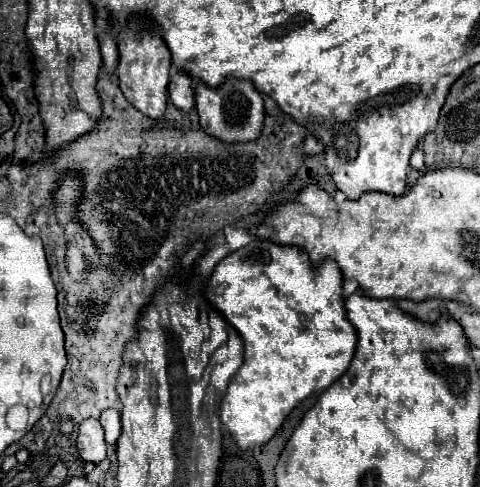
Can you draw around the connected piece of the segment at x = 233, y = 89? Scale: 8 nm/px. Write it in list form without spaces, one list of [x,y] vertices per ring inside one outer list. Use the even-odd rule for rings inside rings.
[[[225,80],[219,88],[207,88],[205,84],[199,84],[195,88],[195,108],[199,114],[199,126],[205,134],[221,140],[221,142],[249,142],[257,140],[261,136],[265,110],[263,110],[263,98],[259,92],[255,92],[253,84],[247,80]]]

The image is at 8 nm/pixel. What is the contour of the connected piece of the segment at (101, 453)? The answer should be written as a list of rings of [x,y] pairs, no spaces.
[[[85,420],[79,426],[77,450],[85,462],[101,462],[107,456],[107,442],[99,420]]]

